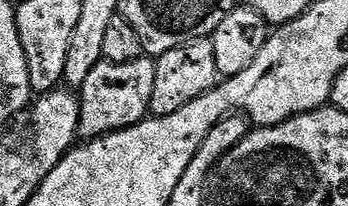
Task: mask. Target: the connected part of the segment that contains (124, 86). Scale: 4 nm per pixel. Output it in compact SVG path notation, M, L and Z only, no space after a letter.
M144 55L133 59L133 63L109 63L99 61L78 90L79 137L94 139L119 129L128 129L144 120L151 112L153 83L155 82L155 61Z

